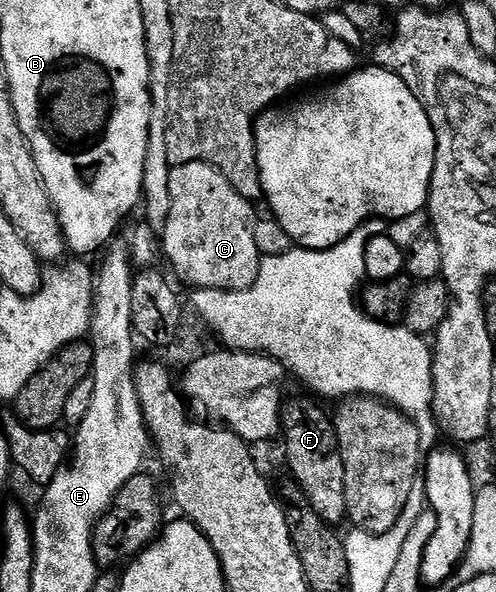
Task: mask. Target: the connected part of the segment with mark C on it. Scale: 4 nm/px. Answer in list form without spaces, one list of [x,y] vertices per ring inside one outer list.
[[[182,163],[175,166],[170,175],[170,215],[164,220],[162,230],[162,253],[168,256],[172,269],[196,289],[249,289],[258,279],[261,256],[254,243],[254,227],[258,220],[253,202],[248,201],[229,183],[228,177],[222,175],[213,165]]]

